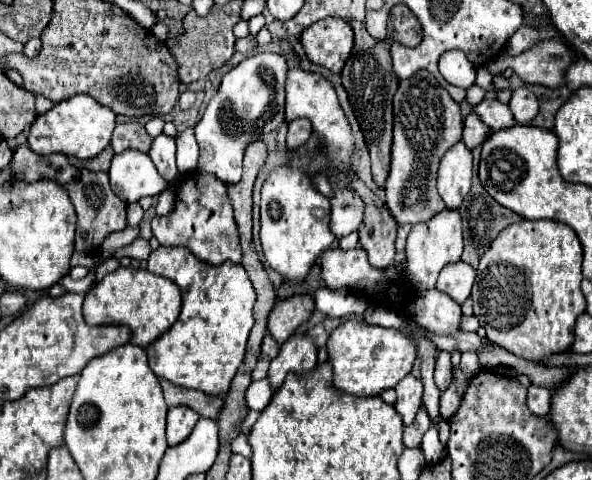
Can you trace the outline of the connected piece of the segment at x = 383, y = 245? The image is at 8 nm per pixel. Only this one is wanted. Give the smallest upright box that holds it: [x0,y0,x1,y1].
[355,180,397,268]

